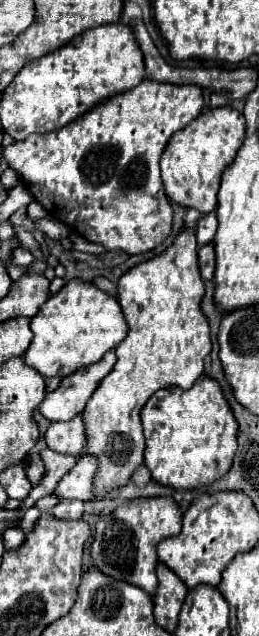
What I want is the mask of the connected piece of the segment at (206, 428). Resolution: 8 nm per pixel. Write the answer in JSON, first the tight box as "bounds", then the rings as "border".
{"bounds":[142,375,236,489],"border":[[[202,375],[192,389],[164,387],[142,409],[146,455],[152,477],[176,489],[194,489],[222,477],[236,453],[236,419],[216,379]]]}

